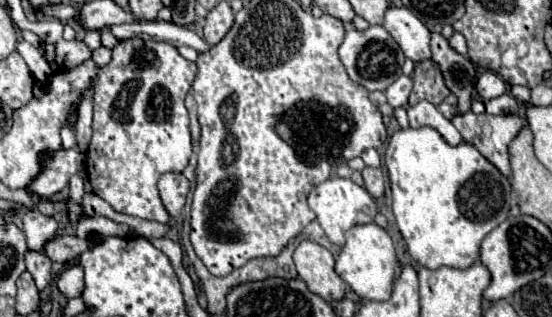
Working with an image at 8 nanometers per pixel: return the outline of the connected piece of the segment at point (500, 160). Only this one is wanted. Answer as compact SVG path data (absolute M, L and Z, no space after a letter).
M468 111L466 115L456 115L452 119L454 127L460 131L462 139L470 145L474 145L504 177L510 177L510 163L508 163L508 145L510 141L520 133L520 129L526 125L526 121L520 115L474 115Z

